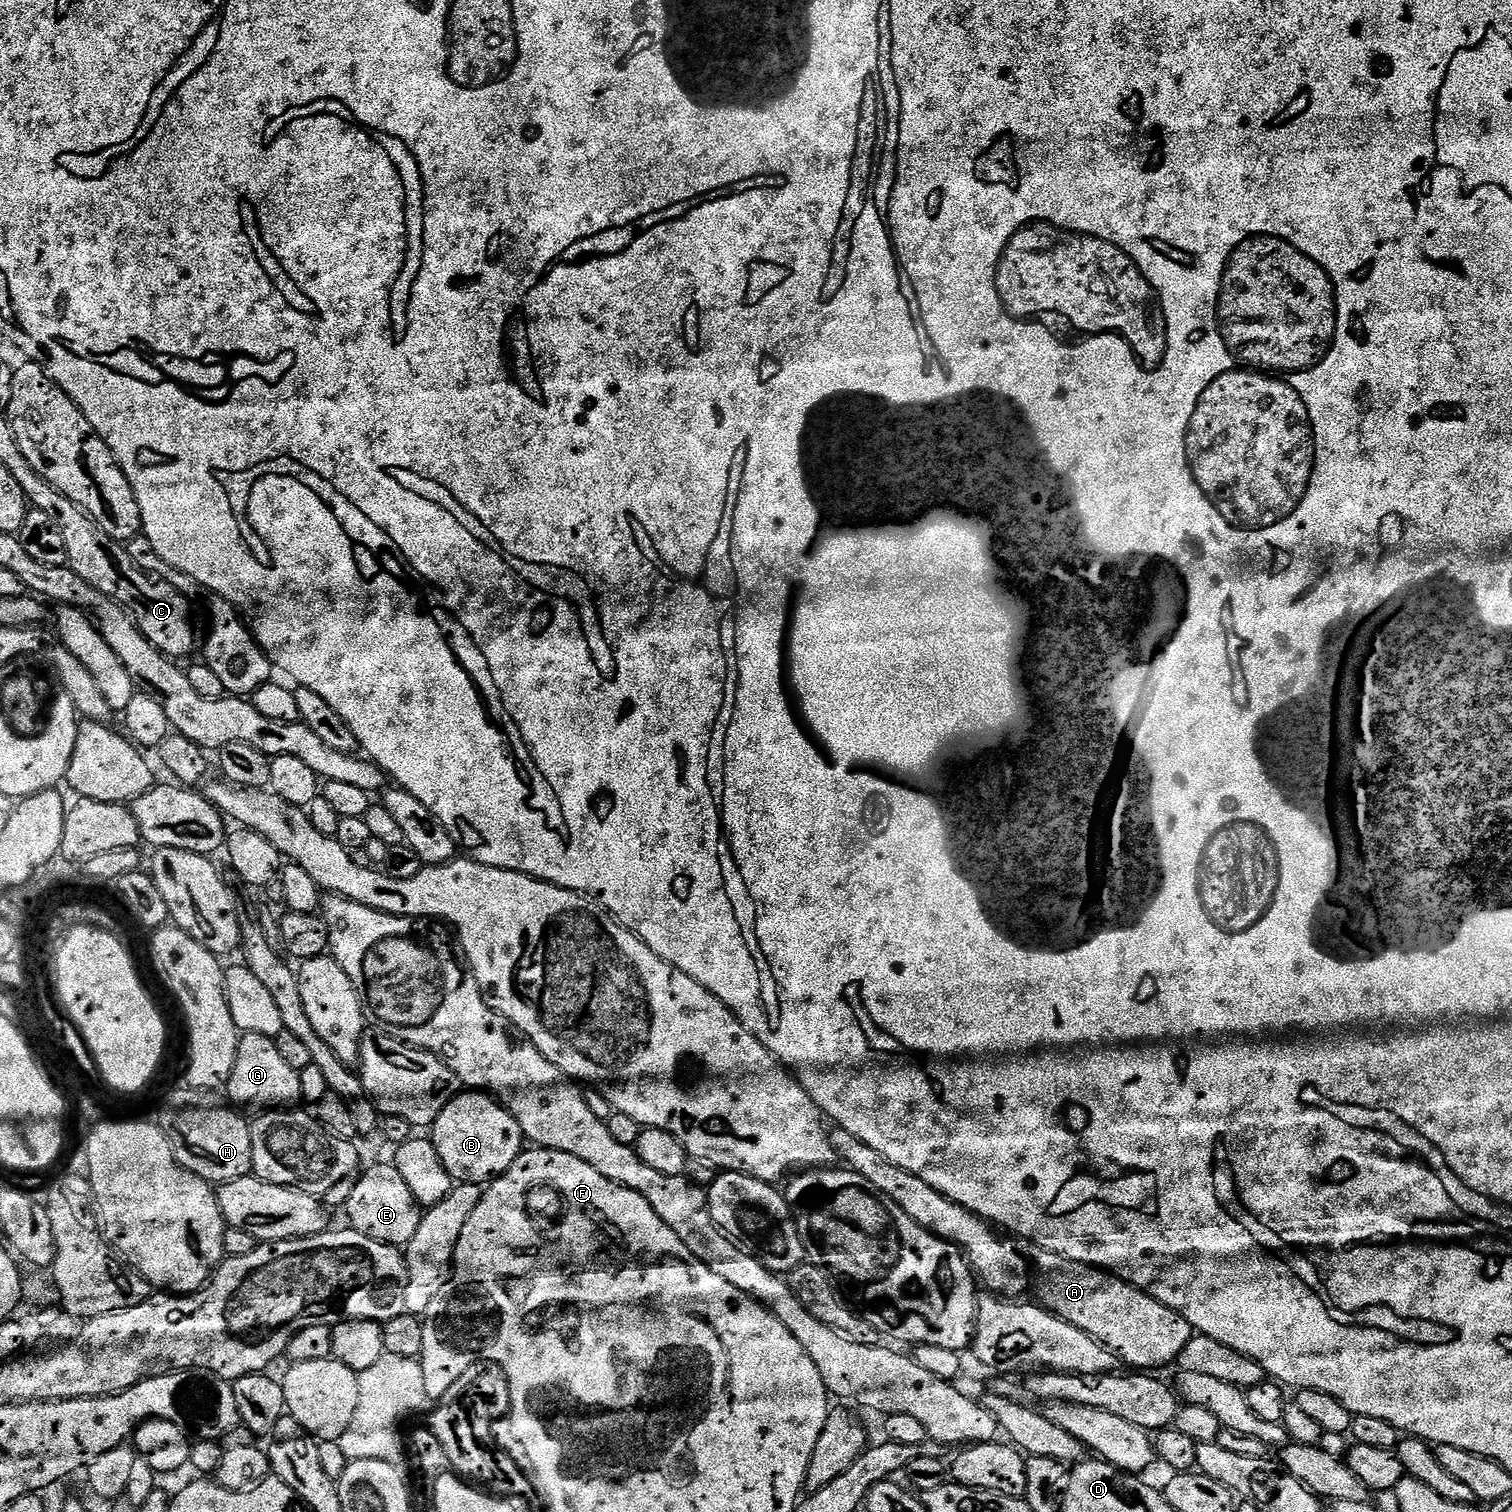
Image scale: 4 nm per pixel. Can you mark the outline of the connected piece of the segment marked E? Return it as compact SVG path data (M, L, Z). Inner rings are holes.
M392 1162L376 1164L362 1172L350 1194L350 1202L346 1205L348 1220L352 1223L349 1224L351 1231L366 1234L366 1238L374 1238L378 1242L407 1246L410 1238L414 1238L418 1231L422 1209L414 1194L410 1194L402 1174L398 1174Z

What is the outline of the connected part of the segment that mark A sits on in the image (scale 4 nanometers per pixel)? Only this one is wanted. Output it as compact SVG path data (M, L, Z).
M1044 1252L1041 1257L1040 1272L1044 1275L1044 1281L1040 1284L1039 1299L1049 1312L1054 1312L1066 1322L1078 1326L1078 1330L1086 1330L1090 1338L1102 1342L1102 1346L1110 1349L1123 1363L1125 1360L1129 1364L1127 1366L1129 1369L1160 1370L1156 1368L1164 1368L1167 1364L1175 1365L1179 1361L1182 1349L1194 1334L1192 1324L1186 1322L1182 1314L1170 1310L1141 1288L1128 1284L1119 1276L1113 1276L1111 1272L1105 1272L1102 1268L1065 1260L1064 1257L1056 1256L1052 1252Z

